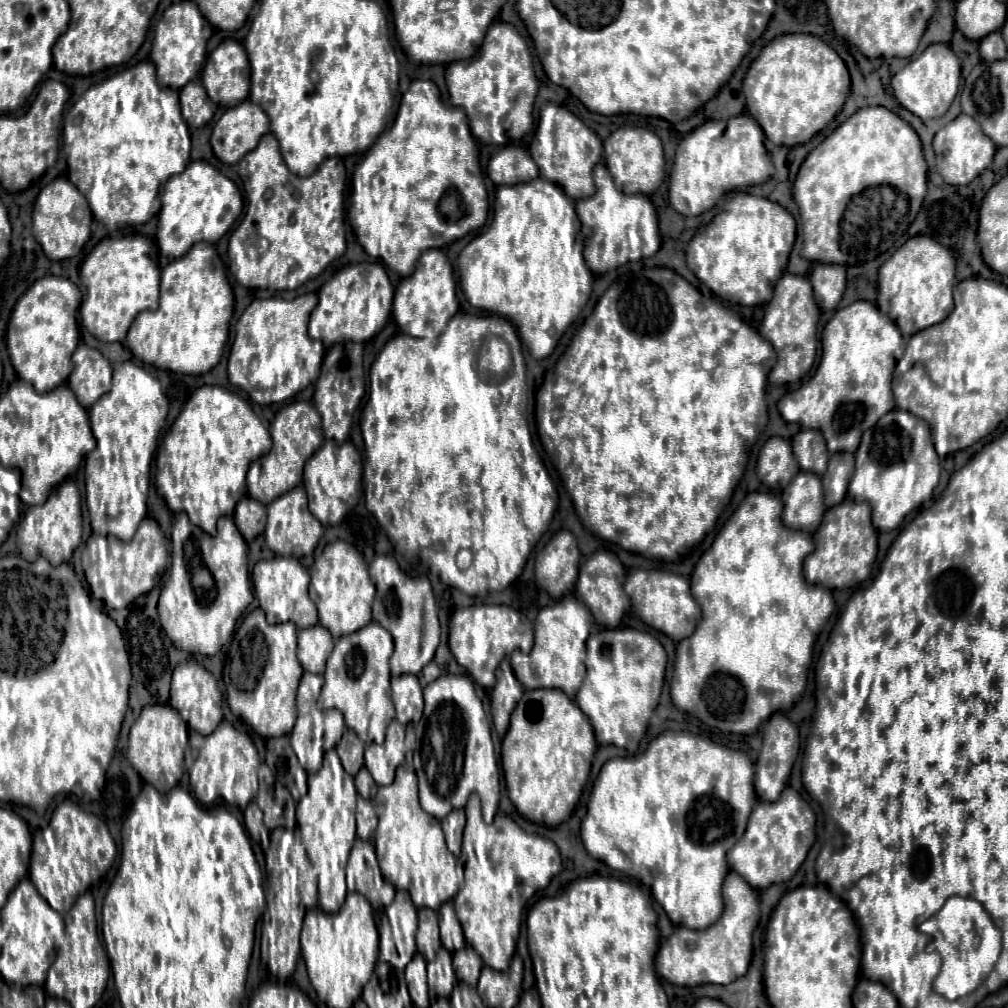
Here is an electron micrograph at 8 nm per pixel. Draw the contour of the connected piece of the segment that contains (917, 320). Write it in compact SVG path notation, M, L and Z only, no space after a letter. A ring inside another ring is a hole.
M915 235L881 265L877 307L883 315L893 319L903 331L903 337L909 339L911 335L941 323L953 311L953 285L955 259L951 251L927 235Z

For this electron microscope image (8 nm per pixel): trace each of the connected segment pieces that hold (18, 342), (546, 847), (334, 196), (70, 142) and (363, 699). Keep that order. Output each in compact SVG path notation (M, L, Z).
M45 275L17 301L7 325L7 349L17 375L29 381L37 393L47 393L63 385L73 369L71 355L79 345L77 309L81 305L79 287L55 275Z
M473 793L465 807L466 825L463 832L462 849L459 861L464 869L465 887L453 899L455 913L459 923L463 925L463 933L467 943L481 955L483 963L497 969L507 971L511 957L517 947L517 937L521 931L521 919L525 903L539 891L545 889L551 879L561 871L561 857L555 843L547 841L546 837L523 830L511 817L497 814L491 825L485 825L479 797Z
M267 133L261 137L259 145L247 153L239 163L239 175L245 185L249 199L247 213L239 227L229 239L229 271L247 289L297 289L307 279L317 277L331 261L345 253L345 209L343 209L343 189L345 189L345 165L341 157L331 157L309 177L301 179L301 187L293 183L291 171L287 169L277 139Z
M141 61L135 67L117 73L87 89L79 101L67 111L63 127L63 151L69 165L69 181L85 195L93 215L107 229L127 225L143 225L161 209L159 189L175 173L181 173L189 163L191 137L181 115L179 91L161 87L155 77L155 65Z
M371 621L367 627L337 639L333 653L327 659L327 671L323 675L325 685L323 685L321 699L319 699L321 709L341 711L345 715L345 725L349 729L353 729L363 743L371 743L369 737L371 737L373 729L385 729L387 723L395 717L395 709L393 709L391 697L389 697L389 657L391 657L391 653L393 653L391 633L387 633L387 629L383 629L379 623Z

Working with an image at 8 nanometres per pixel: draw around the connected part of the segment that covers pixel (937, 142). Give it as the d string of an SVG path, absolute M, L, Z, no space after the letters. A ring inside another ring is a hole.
M963 113L937 131L937 135L933 139L933 149L935 149L935 167L937 167L939 175L943 177L943 181L949 185L971 183L975 177L979 177L991 165L993 155L997 151L995 143L983 133L981 125L973 117L967 117Z

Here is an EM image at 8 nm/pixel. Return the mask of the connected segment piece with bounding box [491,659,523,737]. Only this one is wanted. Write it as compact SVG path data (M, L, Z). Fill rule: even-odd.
M507 659L499 665L495 677L496 683L491 691L491 715L495 731L503 737L509 729L509 715L523 695L523 687L517 681Z

